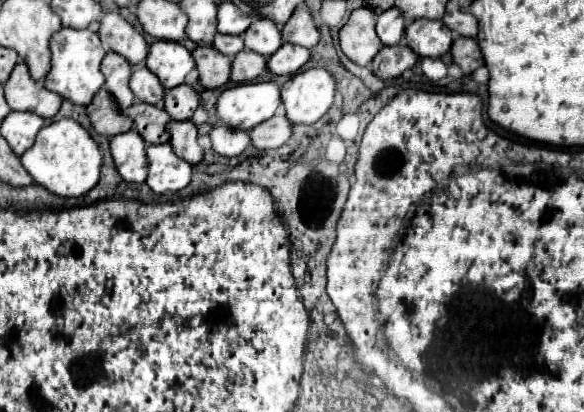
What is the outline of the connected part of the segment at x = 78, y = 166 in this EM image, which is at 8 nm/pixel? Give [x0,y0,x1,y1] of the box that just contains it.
[21,119,103,197]

